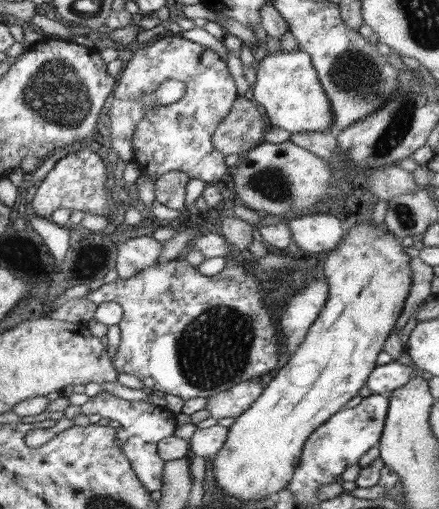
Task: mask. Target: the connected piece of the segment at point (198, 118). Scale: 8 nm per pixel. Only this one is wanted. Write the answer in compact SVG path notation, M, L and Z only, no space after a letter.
M175 35L161 38L153 45L134 47L133 57L118 76L119 84L113 93L115 99L141 99L168 80L180 80L187 86L186 93L176 103L152 107L139 121L133 145L134 161L138 163L142 175L155 181L169 171L183 171L190 178L206 183L222 181L228 169L226 155L215 148L212 136L231 112L238 93L235 77L228 73L220 55L216 55L212 49L204 49L201 44Z

